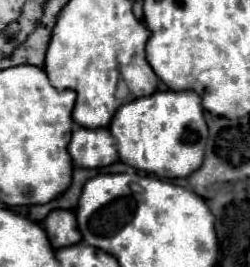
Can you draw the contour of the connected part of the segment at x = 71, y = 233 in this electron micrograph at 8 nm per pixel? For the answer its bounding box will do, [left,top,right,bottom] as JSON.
[43,210,81,250]

